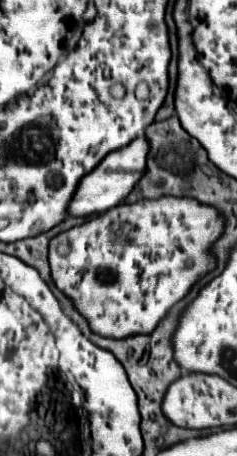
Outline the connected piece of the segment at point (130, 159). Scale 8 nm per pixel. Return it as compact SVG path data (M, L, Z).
M139 136L133 142L129 142L125 148L109 152L109 156L105 156L105 160L101 160L101 164L77 184L77 192L73 194L73 200L69 202L69 214L71 216L91 216L91 214L101 214L121 204L145 172L147 150L149 150L147 140Z

